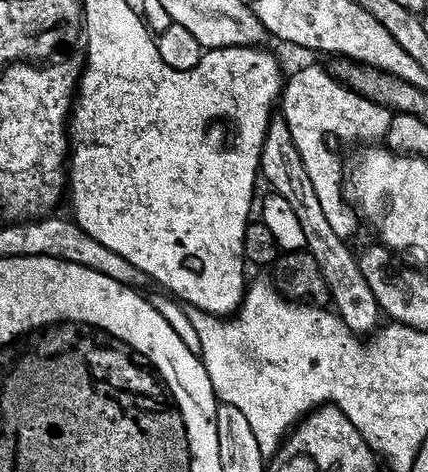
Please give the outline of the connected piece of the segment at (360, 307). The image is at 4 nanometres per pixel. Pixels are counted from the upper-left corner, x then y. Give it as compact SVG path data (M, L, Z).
M272 125L266 131L266 140L258 162L263 180L270 182L269 190L284 197L292 207L292 212L300 221L301 232L306 242L305 250L309 252L318 266L317 274L326 282L326 291L334 302L333 310L342 319L344 325L357 336L362 337L373 332L379 326L378 295L369 287L358 268L358 257L342 244L340 231L328 225L324 218L324 209L320 209L320 200L316 197L316 189L312 189L312 181L304 170L304 161L300 161L300 153L292 141L292 133L285 125Z

